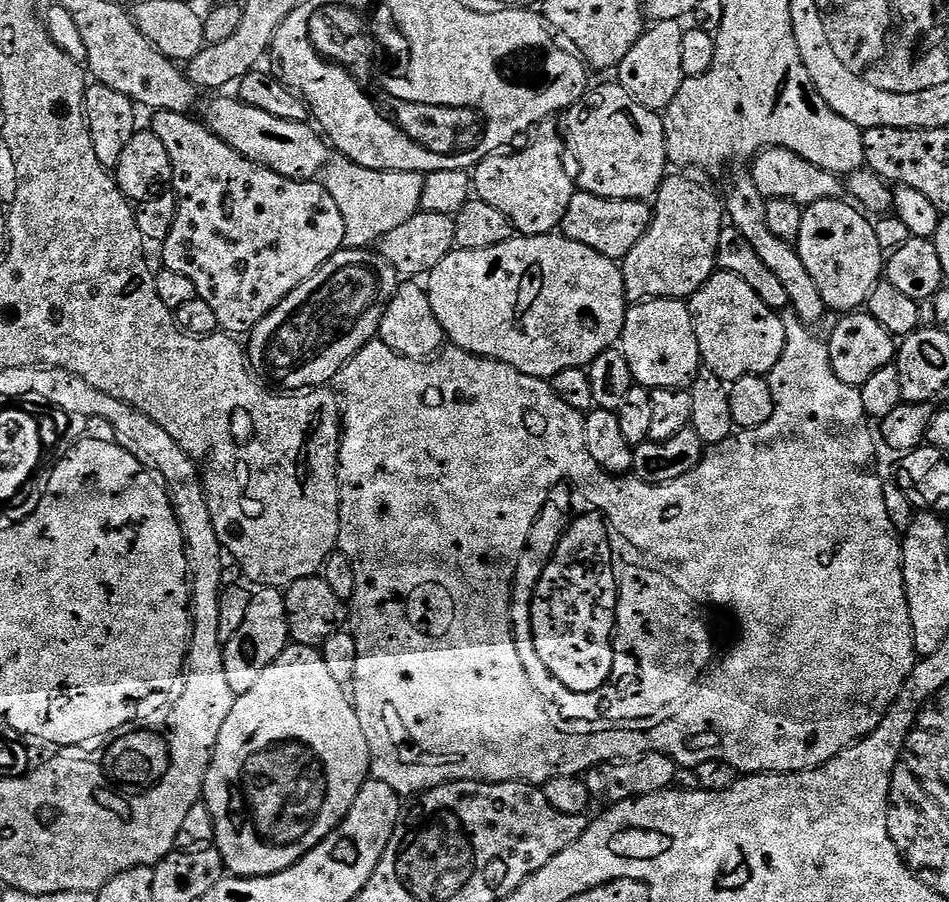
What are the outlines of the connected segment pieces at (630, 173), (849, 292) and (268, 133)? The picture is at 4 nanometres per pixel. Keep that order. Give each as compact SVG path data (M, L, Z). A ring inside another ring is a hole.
M612 82L612 84L600 84L589 87L588 91L584 93L581 100L573 104L566 113L568 119L568 140L572 143L572 152L576 155L576 164L580 167L580 176L578 172L578 188L581 192L589 192L595 196L602 198L618 198L619 200L642 200L645 202L651 201L656 195L656 191L660 189L660 185L666 179L666 173L669 171L670 165L668 162L668 155L666 154L666 138L664 137L664 121L661 113L652 112L646 106L642 106L642 102L638 102L626 89L619 84L619 82Z
M844 198L807 205L802 214L802 230L798 230L794 247L802 258L802 266L806 266L810 278L814 278L814 283L818 285L818 294L822 294L825 309L832 311L833 308L836 314L863 309L874 286L880 283L886 272L886 253L878 246L875 223L855 203Z
M228 94L217 95L220 96L217 100L209 102L202 120L214 135L238 150L238 154L291 180L316 180L323 173L330 159L330 148L311 123L286 122L274 118L274 114L266 114L266 110L258 110L253 104L224 95Z

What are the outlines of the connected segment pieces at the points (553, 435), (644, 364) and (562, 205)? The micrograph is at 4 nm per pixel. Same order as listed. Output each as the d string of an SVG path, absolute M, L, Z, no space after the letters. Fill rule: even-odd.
M784 310L780 317L786 330L786 346L782 358L778 358L774 370L770 370L766 377L774 394L774 414L770 414L770 422L737 431L722 443L711 445L690 474L682 474L682 478L674 478L674 482L665 484L647 484L604 472L598 462L590 458L590 450L586 450L581 412L566 406L566 402L554 394L549 381L522 374L509 364L451 346L445 347L435 358L421 362L399 356L378 338L362 346L362 350L346 362L334 381L342 409L340 467L336 470L340 479L338 551L350 558L356 575L356 593L350 604L350 631L358 646L358 666L350 681L350 695L362 725L362 734L366 737L366 746L370 746L371 779L386 782L386 786L402 798L411 798L454 780L520 784L543 782L559 776L580 776L599 764L631 760L648 752L666 754L681 768L696 769L702 762L717 760L730 762L740 774L809 772L811 768L830 762L830 758L858 743L880 725L918 659L914 650L914 630L910 630L910 610L904 602L904 567L900 565L902 536L898 528L896 532L896 524L892 521L883 482L868 469L876 456L876 444L872 441L873 429L872 432L868 429L870 416L864 410L863 391L846 386L846 382L834 374L828 342L823 335L815 336L812 333L815 331L802 323L796 312ZM568 474L590 502L603 508L598 512L602 514L604 526L612 526L614 558L620 558L616 560L616 576L622 584L622 598L618 614L614 614L614 650L618 650L618 654L614 678L608 688L570 688L564 680L560 686L560 676L542 660L536 646L536 632L530 634L528 624L526 606L530 586L540 585L538 552L526 554L522 564L516 564L514 568L514 542L518 530L524 530L524 512L532 512L532 504L540 504L540 488L548 488L548 482L568 478ZM404 563L413 563L413 570L420 575L421 594L440 596L440 604L426 606L396 600L408 588L407 578L400 573ZM711 648L712 653L704 664L704 655ZM724 663L728 665L722 676L719 664ZM772 668L788 668L789 674L796 679L796 689L785 704L780 704L780 680ZM710 678L716 678L716 688L700 688ZM699 716L704 724L696 721Z
M642 300L633 303L624 314L624 329L619 347L626 362L630 362L630 374L635 383L649 390L653 388L688 388L702 367L700 347L694 330L691 307L683 300Z
M544 136L541 140L534 141L529 148L514 153L513 156L504 155L508 154L487 156L482 163L476 165L471 173L475 195L482 202L490 202L494 210L502 210L502 214L510 218L513 229L521 236L546 236L555 233L574 195L574 176L573 173L572 176L568 173L568 168L564 165L559 142L552 136Z

